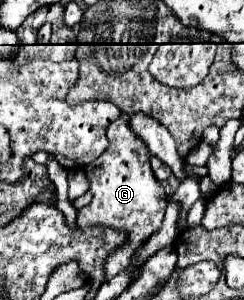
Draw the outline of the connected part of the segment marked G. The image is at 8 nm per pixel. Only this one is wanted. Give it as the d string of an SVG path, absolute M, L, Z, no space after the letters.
M123 113L117 121L107 127L109 147L87 167L83 167L85 177L89 181L89 191L93 195L91 203L77 213L77 225L81 229L87 227L109 227L113 231L121 231L127 239L115 247L103 263L105 281L111 281L115 275L129 271L135 253L143 247L143 243L161 229L165 207L167 207L167 193L163 185L153 177L149 165L149 151L145 143L141 143L127 125L127 115Z

